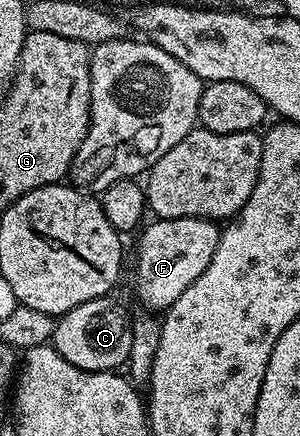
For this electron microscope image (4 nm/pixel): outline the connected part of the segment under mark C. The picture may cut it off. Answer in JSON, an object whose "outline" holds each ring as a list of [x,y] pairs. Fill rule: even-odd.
{"outline":[[[100,296],[56,317],[51,345],[79,370],[112,372],[120,369],[128,361],[132,333],[131,316],[125,313],[124,306],[116,304],[109,296]]]}

